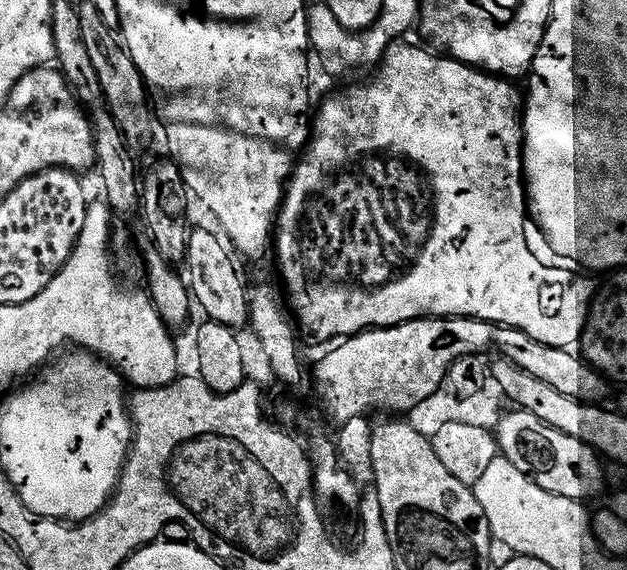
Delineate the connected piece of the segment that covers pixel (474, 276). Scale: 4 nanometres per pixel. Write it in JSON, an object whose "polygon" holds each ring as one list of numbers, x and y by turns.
{"polygon":[[402,44,390,46,386,54,383,55,380,65,373,71,375,73,374,78,360,83,359,86,350,86,347,90,342,90,339,94,334,94,331,98,323,100,322,107,318,110,318,115,312,118,312,133,309,135,308,145,304,153,299,157,289,182,286,183,282,199,282,209,276,215,276,233,272,238,272,246,276,254,278,250,278,266,282,269,282,282,286,285,284,294,288,299,288,306,292,311,293,321,296,323,301,337,303,339,315,338,318,342,331,341,330,343,333,343,335,340,345,340,353,338,356,334,363,334,365,330,372,330,383,326,399,326,405,322,414,322,417,318,476,318,480,322,496,322,504,326,520,328,520,332,528,332,528,336,532,336,532,340,540,340,540,344,548,344,552,348,570,350,577,347,581,343,582,330,586,327,586,318,590,314,590,303,594,301,596,285,594,286,594,282,590,278,577,278,570,270,557,270,554,266,545,266,530,251,530,246,526,243,528,199,524,185,524,131,516,124,514,90,508,89,503,82,498,82,497,80,490,82,489,79,492,74,484,70,476,70,474,67,466,66,462,62,456,62,449,56,439,56,429,49,426,49,427,51,421,50,418,46,400,45]]}

